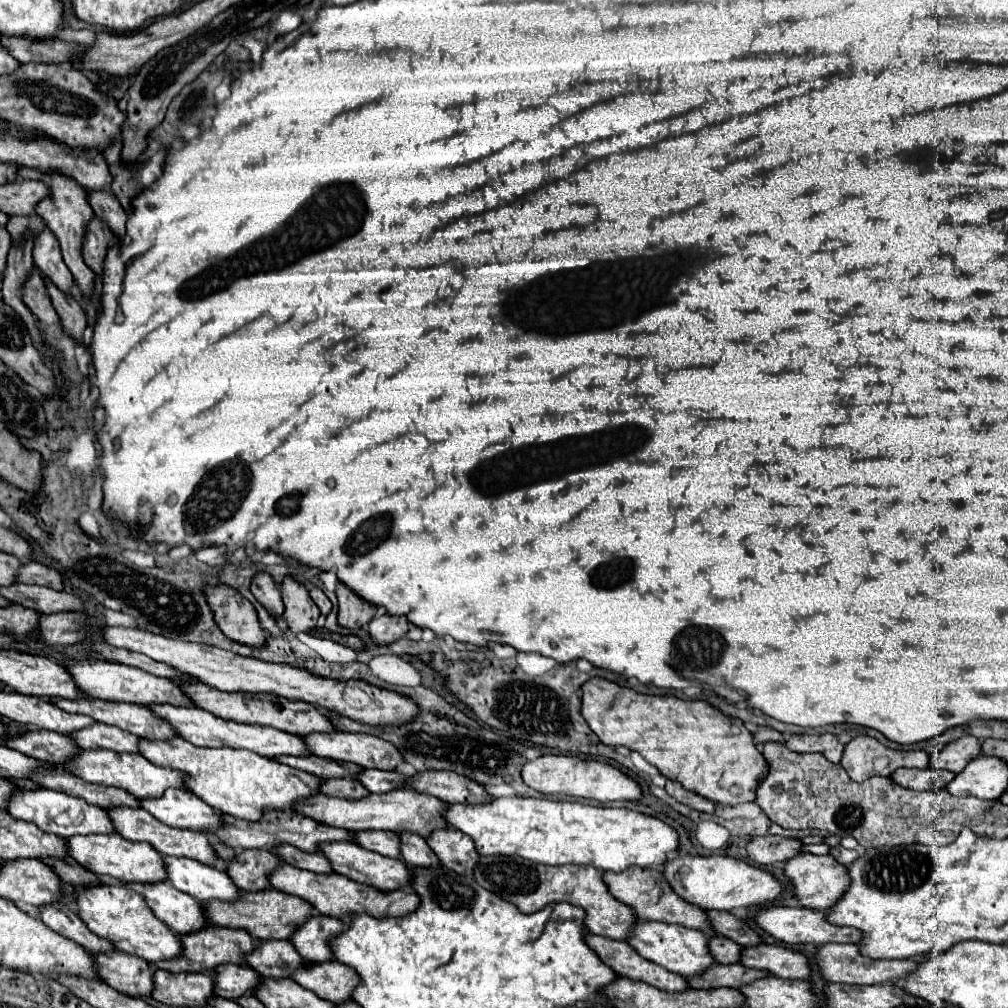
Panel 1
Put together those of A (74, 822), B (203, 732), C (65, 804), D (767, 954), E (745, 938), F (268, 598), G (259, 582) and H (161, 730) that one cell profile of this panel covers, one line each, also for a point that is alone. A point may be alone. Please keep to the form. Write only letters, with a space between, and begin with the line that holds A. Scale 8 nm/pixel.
A C
B
D
E
F G
H

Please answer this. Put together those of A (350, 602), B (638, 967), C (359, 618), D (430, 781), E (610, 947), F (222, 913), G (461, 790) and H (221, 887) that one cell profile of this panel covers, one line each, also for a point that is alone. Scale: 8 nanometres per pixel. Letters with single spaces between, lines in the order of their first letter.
A C
B E
D G
F
H

